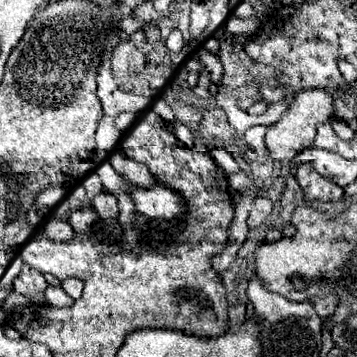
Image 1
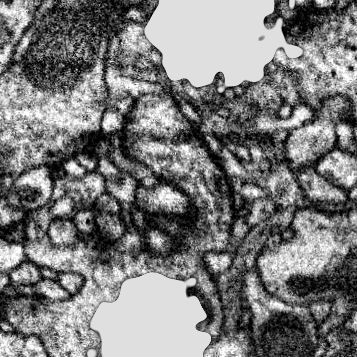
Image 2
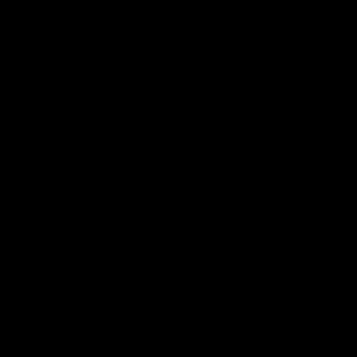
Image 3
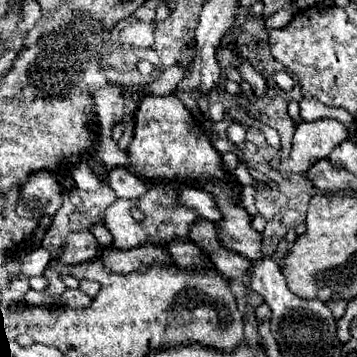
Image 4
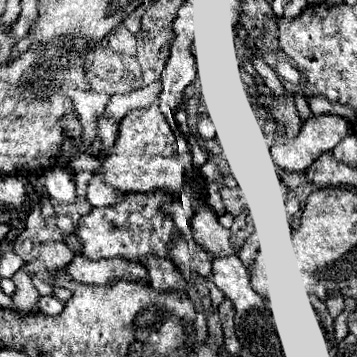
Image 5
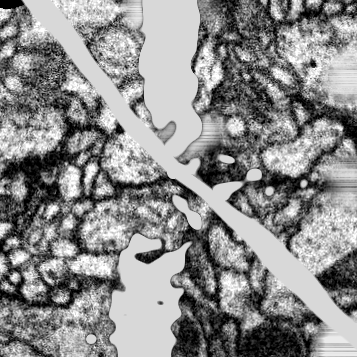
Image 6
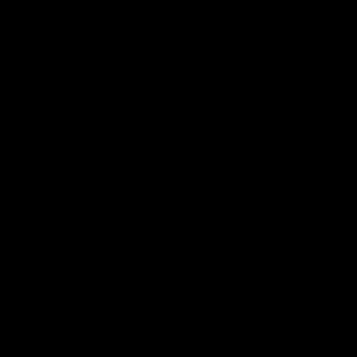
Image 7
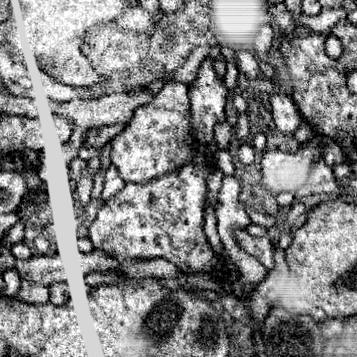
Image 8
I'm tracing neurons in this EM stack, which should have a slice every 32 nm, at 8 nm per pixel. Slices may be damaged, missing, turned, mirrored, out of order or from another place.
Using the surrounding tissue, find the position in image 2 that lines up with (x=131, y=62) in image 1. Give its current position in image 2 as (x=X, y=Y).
(x=139, y=47)

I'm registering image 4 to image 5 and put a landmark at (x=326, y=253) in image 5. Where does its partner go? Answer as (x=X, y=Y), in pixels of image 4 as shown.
(x=331, y=258)

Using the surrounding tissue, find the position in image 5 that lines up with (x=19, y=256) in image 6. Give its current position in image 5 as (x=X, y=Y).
(x=13, y=262)

